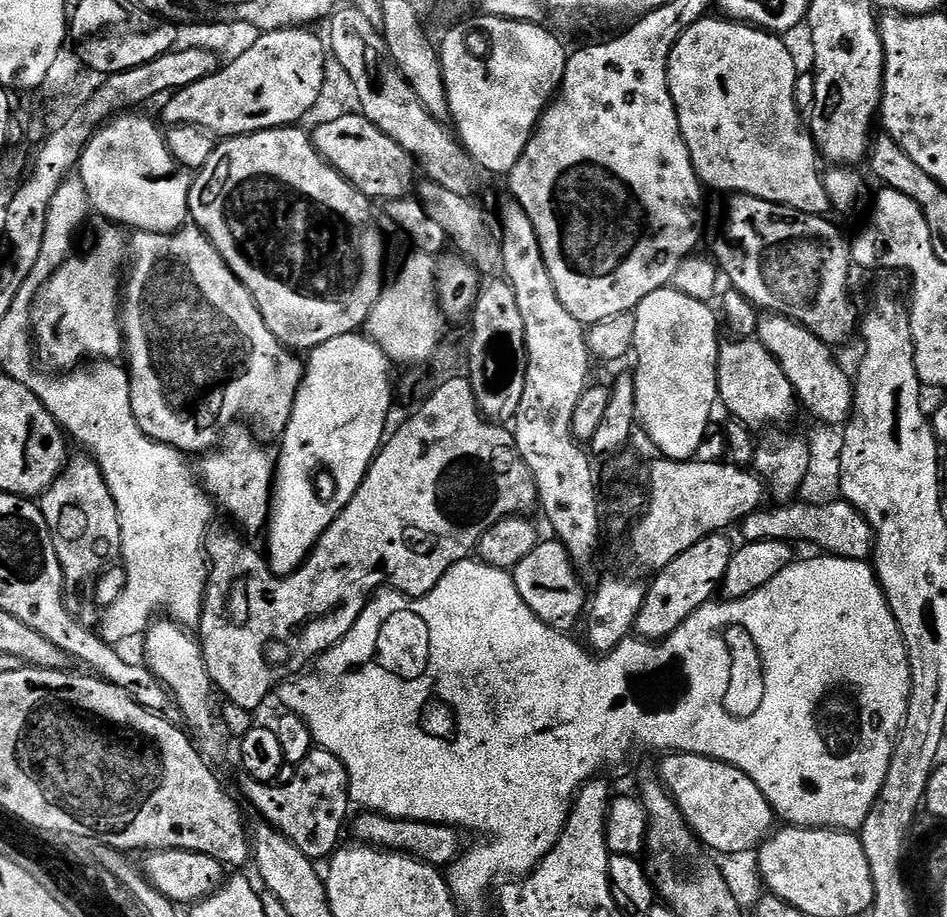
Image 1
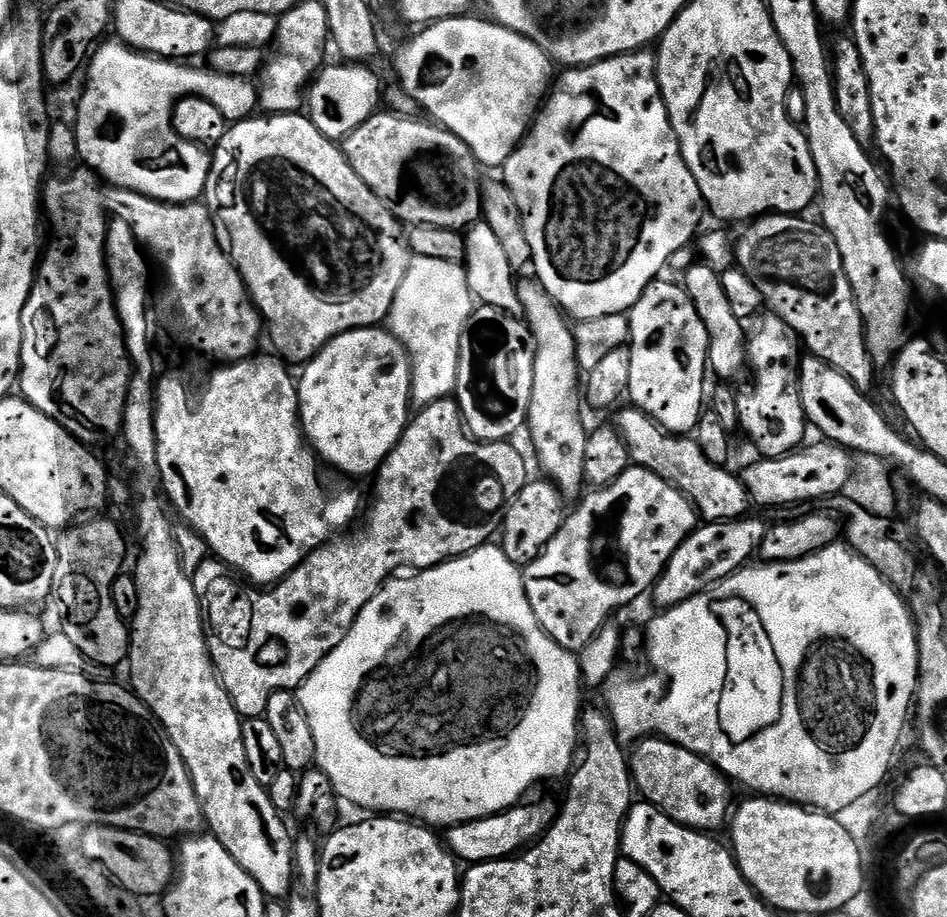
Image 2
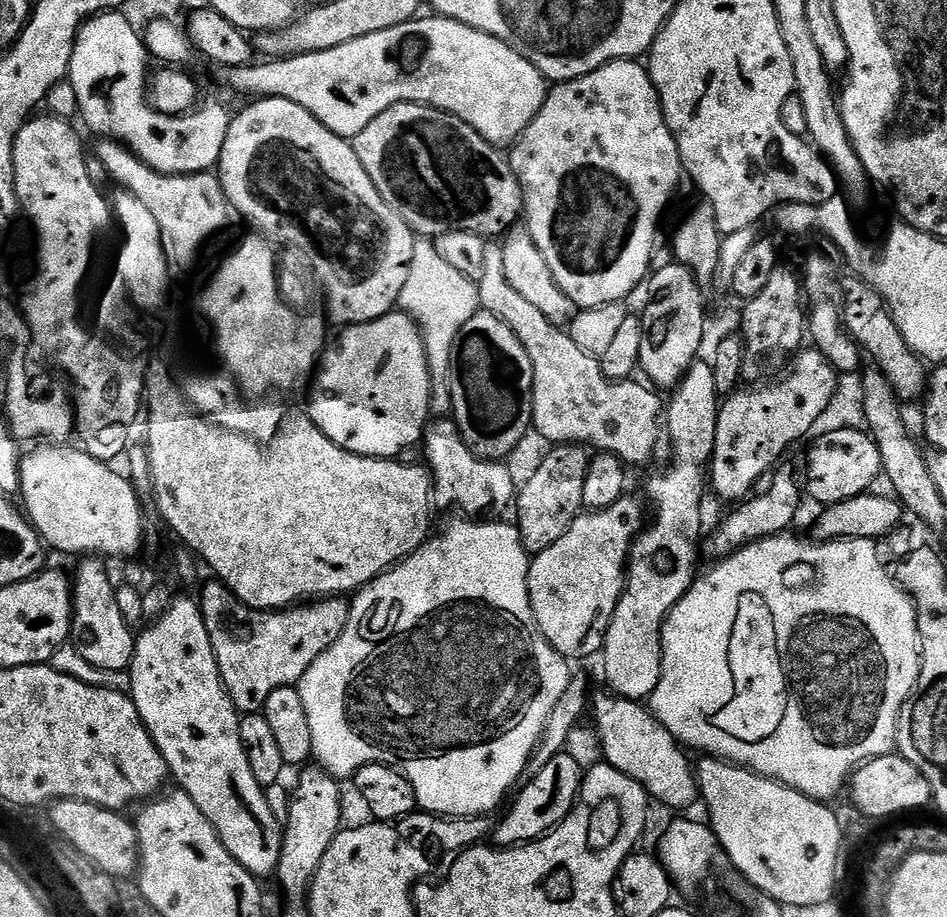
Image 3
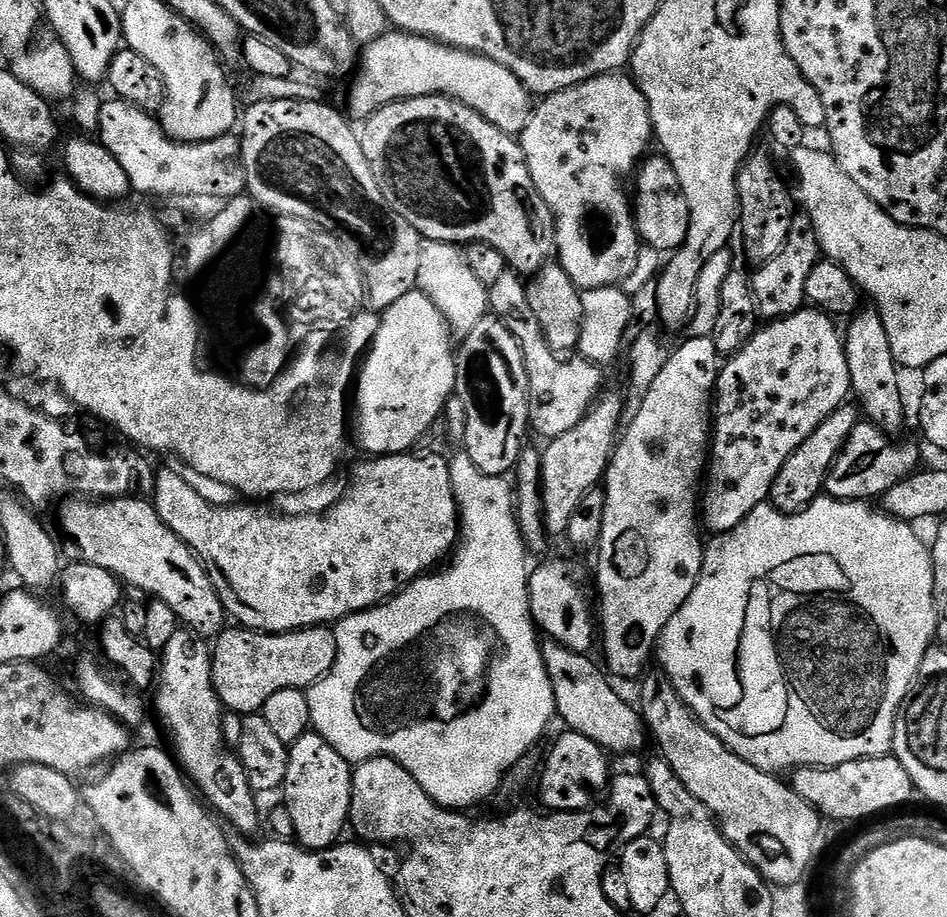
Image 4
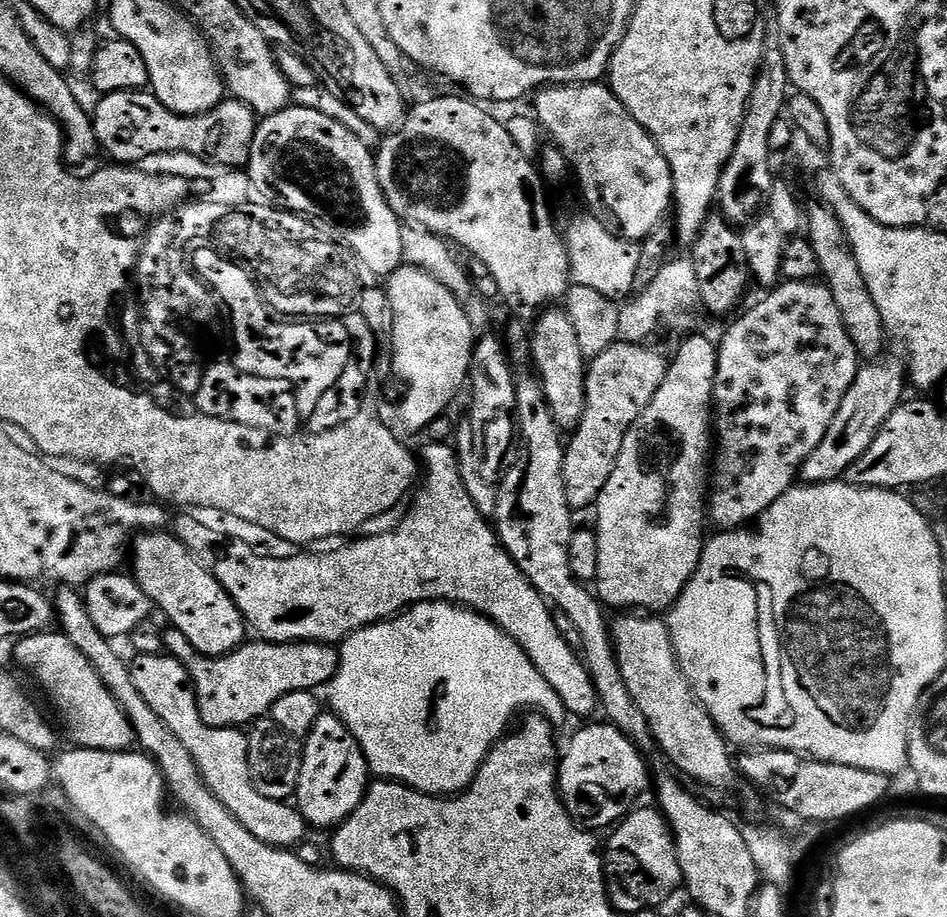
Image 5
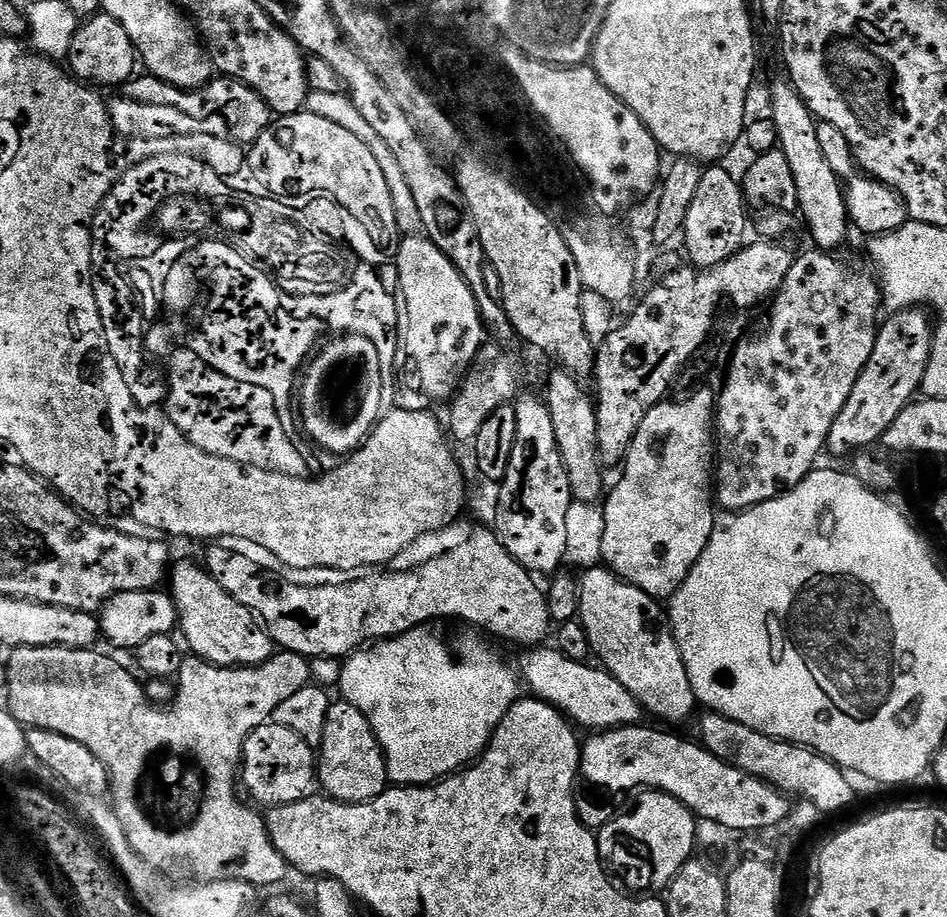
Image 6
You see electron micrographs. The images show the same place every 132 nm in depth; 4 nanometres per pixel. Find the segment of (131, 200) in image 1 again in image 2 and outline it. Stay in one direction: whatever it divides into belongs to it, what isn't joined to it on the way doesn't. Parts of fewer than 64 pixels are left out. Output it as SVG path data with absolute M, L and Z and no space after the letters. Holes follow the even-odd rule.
M119 42L103 44L91 53L87 61L88 81L84 84L80 105L76 108L74 127L80 151L79 159L85 160L90 166L88 168L95 170L101 177L104 175L103 179L109 185L127 188L151 200L162 200L166 204L199 201L204 195L204 187L212 169L212 158L201 145L176 133L170 119L172 109L180 97L189 95L190 90L195 90L194 94L198 98L206 98L206 102L218 106L218 110L222 110L222 114L230 122L247 120L258 108L257 85L246 76L216 72L207 66L190 69L187 68L187 63L165 60L162 56L149 56L146 52L138 52Z

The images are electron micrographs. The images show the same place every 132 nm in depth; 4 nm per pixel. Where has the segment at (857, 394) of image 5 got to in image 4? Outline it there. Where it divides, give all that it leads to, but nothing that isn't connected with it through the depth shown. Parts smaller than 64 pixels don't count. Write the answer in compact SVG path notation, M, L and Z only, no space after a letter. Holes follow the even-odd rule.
M841 406L802 442L794 454L782 466L778 478L772 487L771 499L774 501L776 508L780 512L803 512L813 500L817 499L825 491L828 482L828 471L832 468L832 463L838 458L838 454L846 446L854 426L858 423L858 412L855 407ZM856 412L857 416L856 416Z

